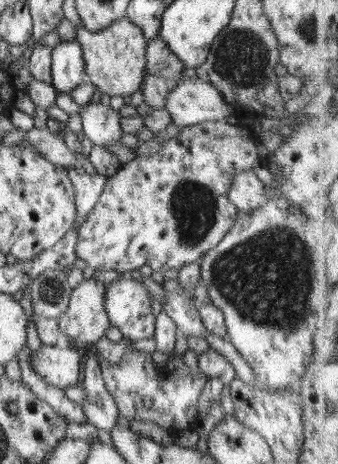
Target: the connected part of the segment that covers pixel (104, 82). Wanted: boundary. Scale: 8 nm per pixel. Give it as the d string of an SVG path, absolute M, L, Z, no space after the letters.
M124 17L100 31L90 31L84 27L77 28L77 26L76 29L76 39L83 51L85 73L88 82L94 84L102 94L106 93L111 97L114 95L121 95L124 98L132 95L132 93L138 91L138 89L142 89L147 71L146 48L148 40L141 27L138 27L133 21Z

